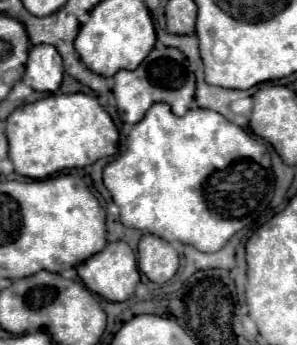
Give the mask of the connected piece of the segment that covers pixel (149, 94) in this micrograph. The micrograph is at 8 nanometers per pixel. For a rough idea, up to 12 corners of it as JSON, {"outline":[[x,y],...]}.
{"outline":[[156,45],[138,69],[118,71],[112,93],[124,123],[150,105],[184,115],[196,79],[182,51]]}

